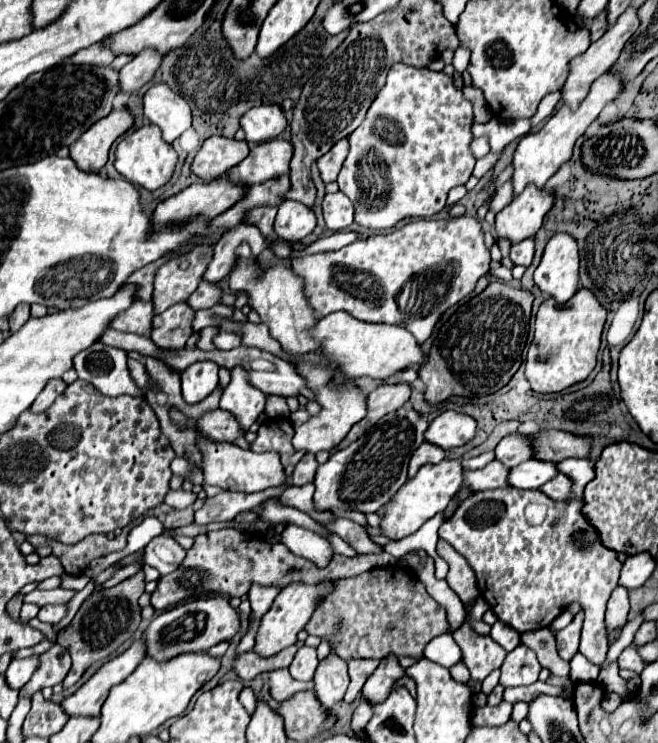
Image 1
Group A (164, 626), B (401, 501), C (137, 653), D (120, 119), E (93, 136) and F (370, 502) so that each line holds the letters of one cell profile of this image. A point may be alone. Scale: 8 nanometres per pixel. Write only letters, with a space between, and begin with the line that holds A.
A
B
C
D E
F

